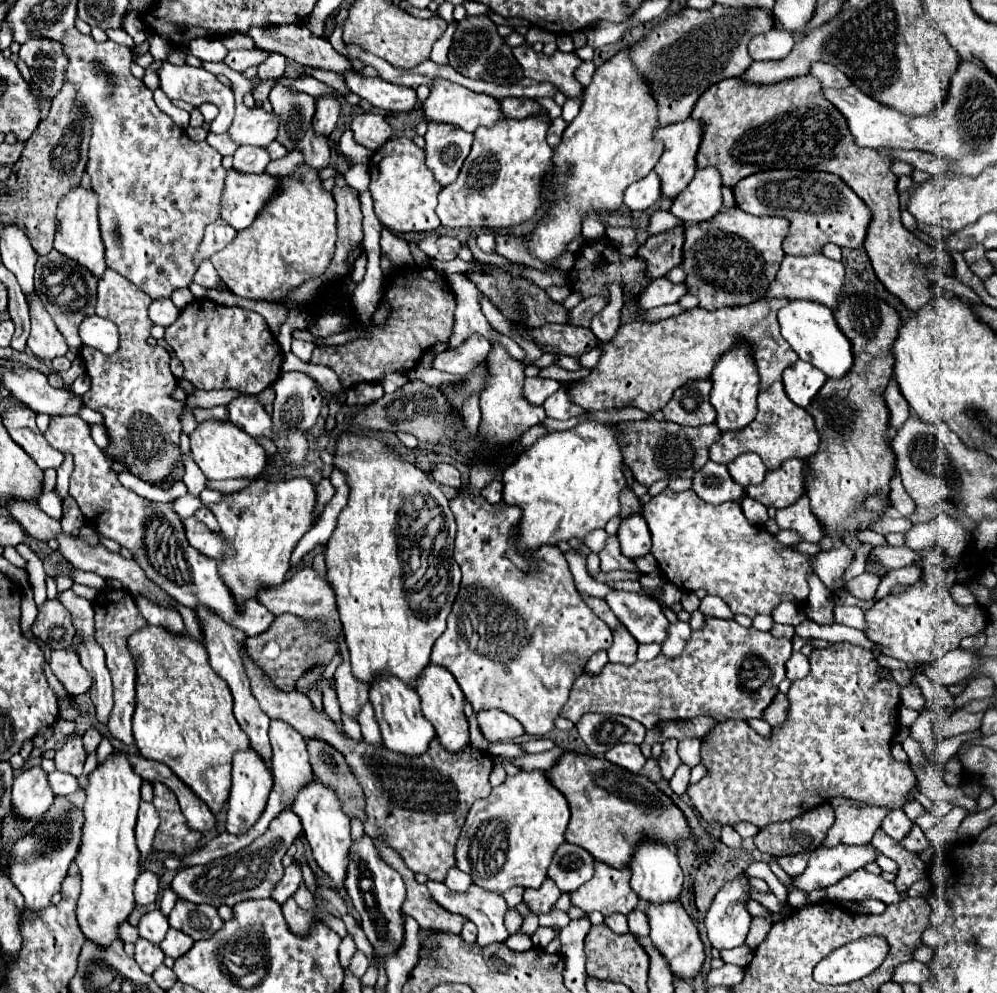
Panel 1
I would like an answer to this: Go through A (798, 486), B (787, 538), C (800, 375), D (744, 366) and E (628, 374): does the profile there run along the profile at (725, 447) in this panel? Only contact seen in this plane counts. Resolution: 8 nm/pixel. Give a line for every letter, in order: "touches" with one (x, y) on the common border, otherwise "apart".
A: touches (785, 462)
B: apart
C: touches (790, 398)
D: touches (750, 421)
E: touches (771, 386)

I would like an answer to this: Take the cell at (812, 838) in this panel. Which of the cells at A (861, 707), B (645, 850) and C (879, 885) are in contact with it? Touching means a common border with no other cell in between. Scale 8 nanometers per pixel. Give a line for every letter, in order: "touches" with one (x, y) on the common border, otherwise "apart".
A: touches (794, 818)
B: apart
C: apart

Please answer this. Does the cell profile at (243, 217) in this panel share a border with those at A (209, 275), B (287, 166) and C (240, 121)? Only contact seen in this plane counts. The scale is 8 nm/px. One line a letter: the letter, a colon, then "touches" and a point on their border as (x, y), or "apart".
A: apart
B: touches (271, 174)
C: apart

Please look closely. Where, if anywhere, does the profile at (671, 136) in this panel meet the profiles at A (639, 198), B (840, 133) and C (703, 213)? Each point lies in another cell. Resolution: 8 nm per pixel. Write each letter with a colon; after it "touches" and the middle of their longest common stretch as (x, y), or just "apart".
A: touches (659, 181)
B: touches (700, 139)
C: touches (686, 185)

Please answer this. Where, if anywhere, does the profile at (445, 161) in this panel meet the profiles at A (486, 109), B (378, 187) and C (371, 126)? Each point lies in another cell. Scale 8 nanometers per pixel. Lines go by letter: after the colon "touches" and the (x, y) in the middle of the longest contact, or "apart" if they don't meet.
A: touches (453, 125)
B: touches (430, 169)
C: apart

